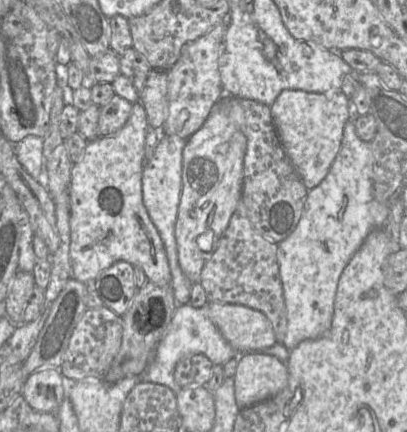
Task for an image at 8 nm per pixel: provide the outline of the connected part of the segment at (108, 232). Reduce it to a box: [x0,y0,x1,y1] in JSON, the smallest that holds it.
[69,102,171,287]

